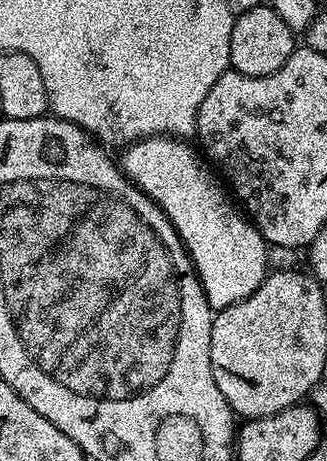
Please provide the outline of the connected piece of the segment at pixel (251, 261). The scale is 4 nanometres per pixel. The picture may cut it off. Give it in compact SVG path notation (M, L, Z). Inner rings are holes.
M150 136L127 145L118 156L118 163L120 171L164 211L196 267L208 305L219 310L250 298L262 286L270 271L270 245L234 203L217 173L193 148L180 138Z

